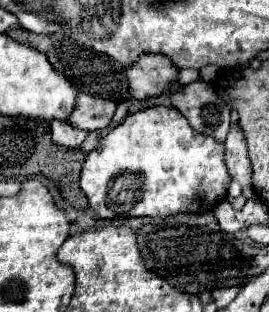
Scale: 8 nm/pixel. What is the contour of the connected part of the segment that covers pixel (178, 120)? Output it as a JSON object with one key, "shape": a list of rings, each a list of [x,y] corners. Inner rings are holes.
{"shape":[[[147,107],[147,109],[141,109],[137,113],[131,113],[127,115],[117,127],[113,127],[99,143],[97,149],[93,149],[89,155],[87,155],[87,161],[83,165],[83,171],[81,171],[81,189],[85,191],[87,199],[89,199],[89,205],[91,209],[95,211],[97,217],[101,219],[117,219],[117,217],[159,217],[159,219],[167,219],[167,217],[175,217],[175,215],[195,215],[195,213],[209,213],[219,201],[225,199],[227,195],[227,189],[229,189],[229,183],[231,183],[231,175],[229,175],[229,169],[225,165],[225,145],[215,141],[213,137],[207,137],[203,133],[195,133],[195,129],[191,129],[189,121],[175,109],[175,107]]]}

